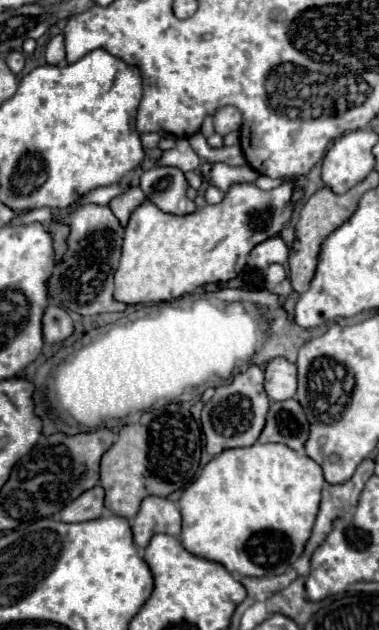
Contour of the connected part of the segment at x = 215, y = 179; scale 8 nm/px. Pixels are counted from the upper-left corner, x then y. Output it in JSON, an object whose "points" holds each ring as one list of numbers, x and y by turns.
{"points":[[210,163,210,183,214,187,220,187,220,191,226,191,232,183,238,181,246,181,246,183,254,183,258,177,258,173,250,167,250,165,242,165,242,167,230,167,226,163]]}

